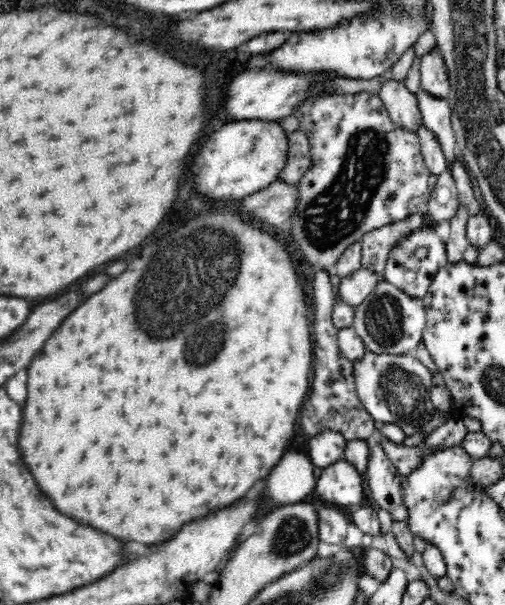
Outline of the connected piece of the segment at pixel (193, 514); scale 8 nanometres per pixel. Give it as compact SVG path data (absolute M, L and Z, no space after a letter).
M233 204L227 206L229 208L225 210L201 214L161 240L145 246L123 274L113 278L101 292L87 298L65 318L27 370L29 396L23 406L23 424L19 430L19 450L25 466L29 466L39 490L53 502L53 506L57 506L57 510L61 510L61 514L103 534L111 534L125 544L143 542L153 546L163 543L165 538L176 536L181 526L243 498L245 492L253 488L257 480L265 478L281 460L283 446L287 446L295 432L299 408L309 392L313 362L307 314L309 306L289 254L273 237L273 230L259 225L257 229L257 224L254 228L234 210Z

